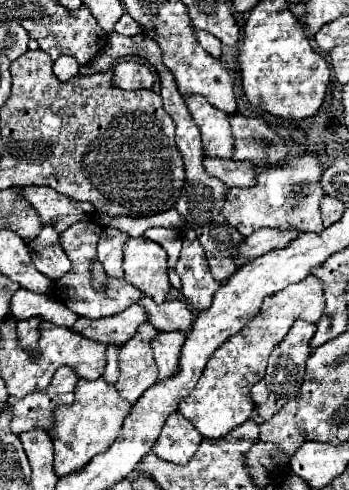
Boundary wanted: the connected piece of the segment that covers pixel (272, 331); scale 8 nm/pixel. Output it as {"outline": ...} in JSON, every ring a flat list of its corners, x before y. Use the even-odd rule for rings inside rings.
{"outline":[[306,276,302,282,290,284,286,286,286,290,264,298,258,316,254,316,254,320,250,320,250,324,246,324,242,332,230,336,230,340,226,340,226,344,222,344,222,348,214,352,198,384,194,386,190,396,186,396,180,402,178,408,204,438,222,438,252,416,254,412,254,402,250,398,252,384,264,378,266,362,274,344,278,344,278,340,286,336,294,320,302,318,318,322,324,310,322,288,324,288,322,280,318,280,316,276]]}

